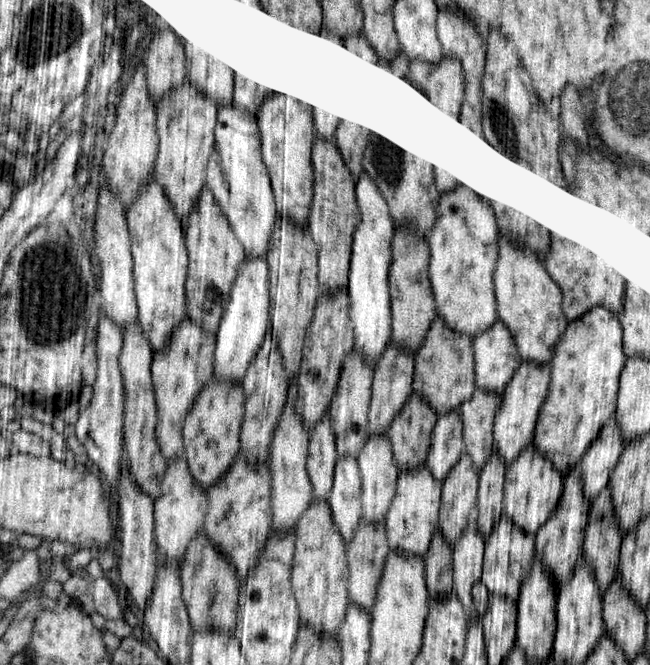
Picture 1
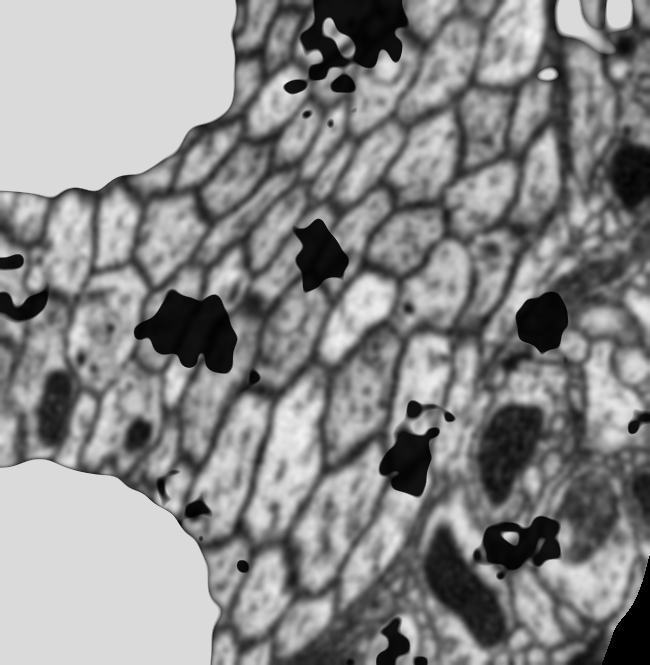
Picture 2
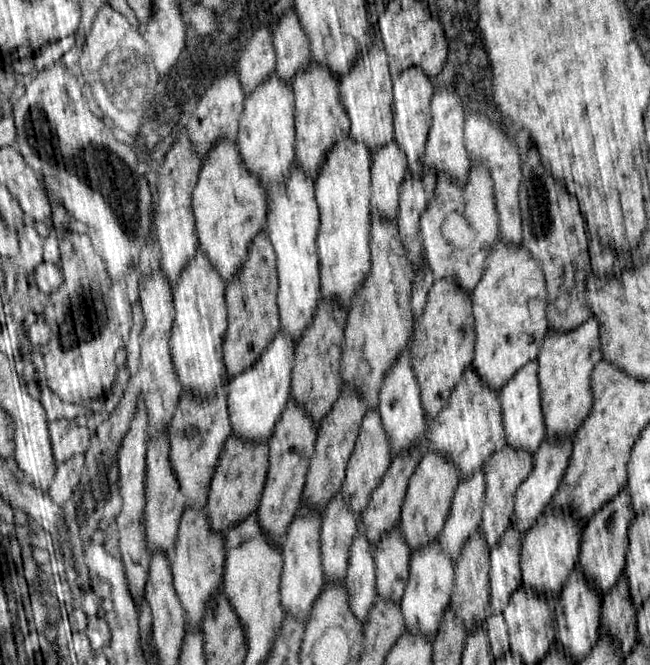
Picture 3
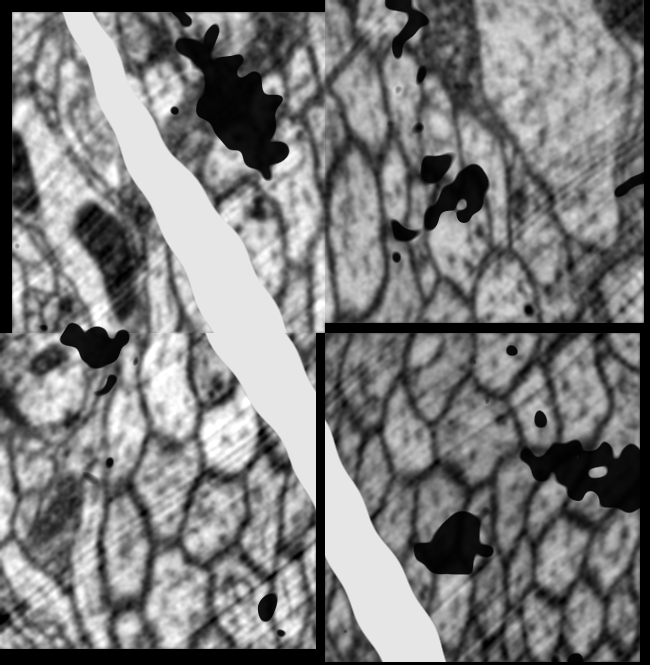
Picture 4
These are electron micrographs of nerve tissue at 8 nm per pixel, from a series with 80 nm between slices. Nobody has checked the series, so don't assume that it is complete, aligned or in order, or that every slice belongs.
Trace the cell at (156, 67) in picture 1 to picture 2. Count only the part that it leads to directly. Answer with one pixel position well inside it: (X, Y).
(307, 618)

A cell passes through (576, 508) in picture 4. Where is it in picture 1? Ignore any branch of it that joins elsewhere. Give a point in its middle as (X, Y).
(585, 370)

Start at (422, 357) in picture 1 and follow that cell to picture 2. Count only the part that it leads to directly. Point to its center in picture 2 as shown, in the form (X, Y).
(170, 231)

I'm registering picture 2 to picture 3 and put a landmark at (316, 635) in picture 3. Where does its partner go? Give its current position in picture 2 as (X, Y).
(397, 82)

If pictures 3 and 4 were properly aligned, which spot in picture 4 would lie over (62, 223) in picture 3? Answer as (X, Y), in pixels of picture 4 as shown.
(57, 284)

